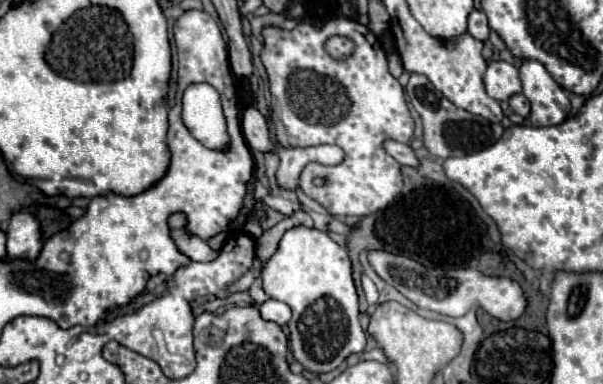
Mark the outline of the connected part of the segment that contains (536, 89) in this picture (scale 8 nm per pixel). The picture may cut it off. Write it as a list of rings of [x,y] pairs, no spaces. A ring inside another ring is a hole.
[[[523,61],[521,65],[523,95],[531,103],[529,121],[533,127],[553,127],[569,117],[571,103],[563,87],[537,61]]]

